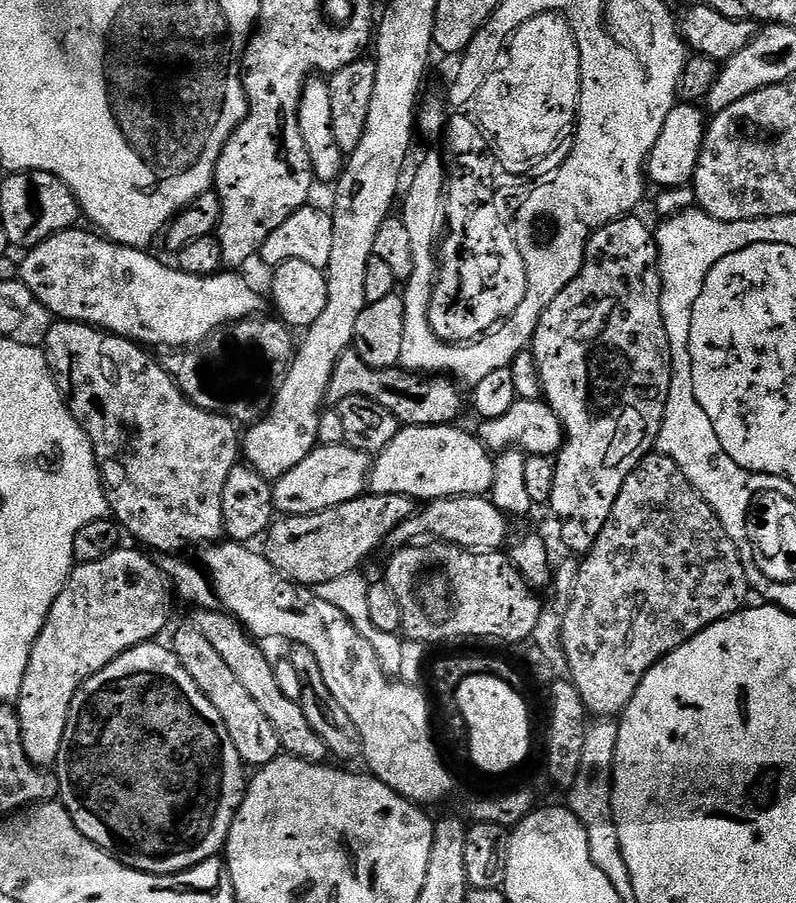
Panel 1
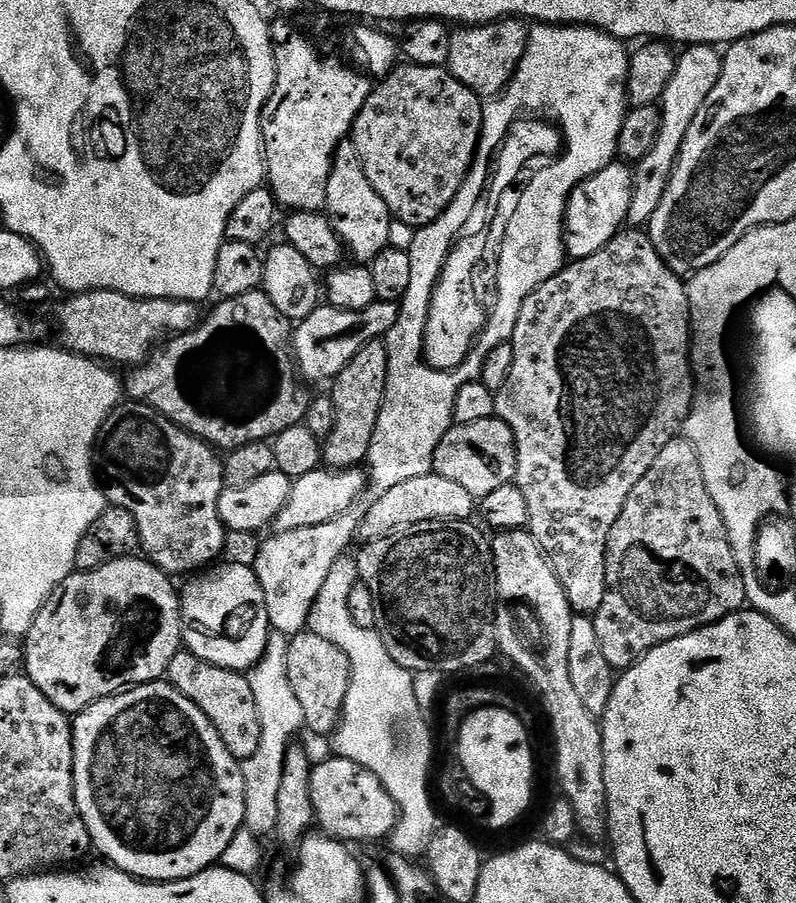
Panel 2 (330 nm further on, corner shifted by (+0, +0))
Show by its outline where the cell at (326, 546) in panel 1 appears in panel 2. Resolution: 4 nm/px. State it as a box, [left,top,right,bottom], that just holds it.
[358,474,478,541]

